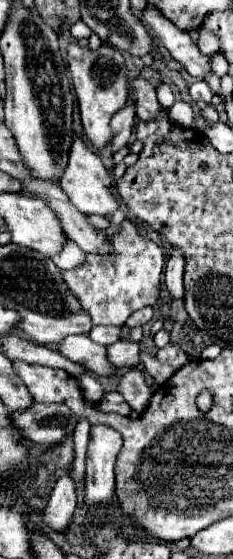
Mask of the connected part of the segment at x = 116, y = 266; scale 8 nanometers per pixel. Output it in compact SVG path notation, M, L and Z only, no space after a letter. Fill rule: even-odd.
M125 221L123 231L113 237L113 255L99 257L89 253L83 267L63 271L63 275L69 289L81 299L85 311L89 311L93 325L125 325L133 311L157 303L163 265L163 249L151 239L139 237L135 225Z

